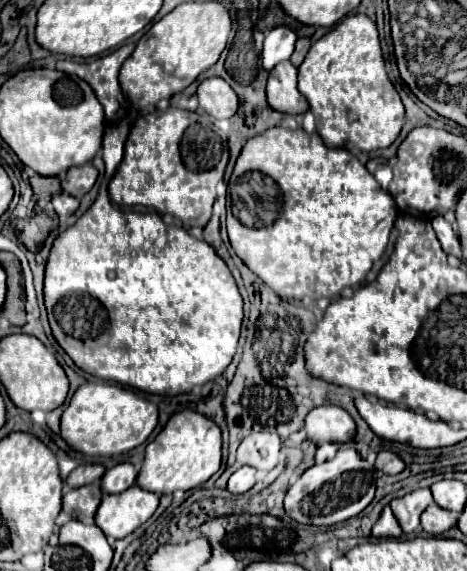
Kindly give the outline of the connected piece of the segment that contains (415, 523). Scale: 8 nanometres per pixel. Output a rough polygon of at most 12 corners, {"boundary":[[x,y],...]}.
{"boundary":[[416,489],[390,503],[404,533],[420,529],[430,489]]}

